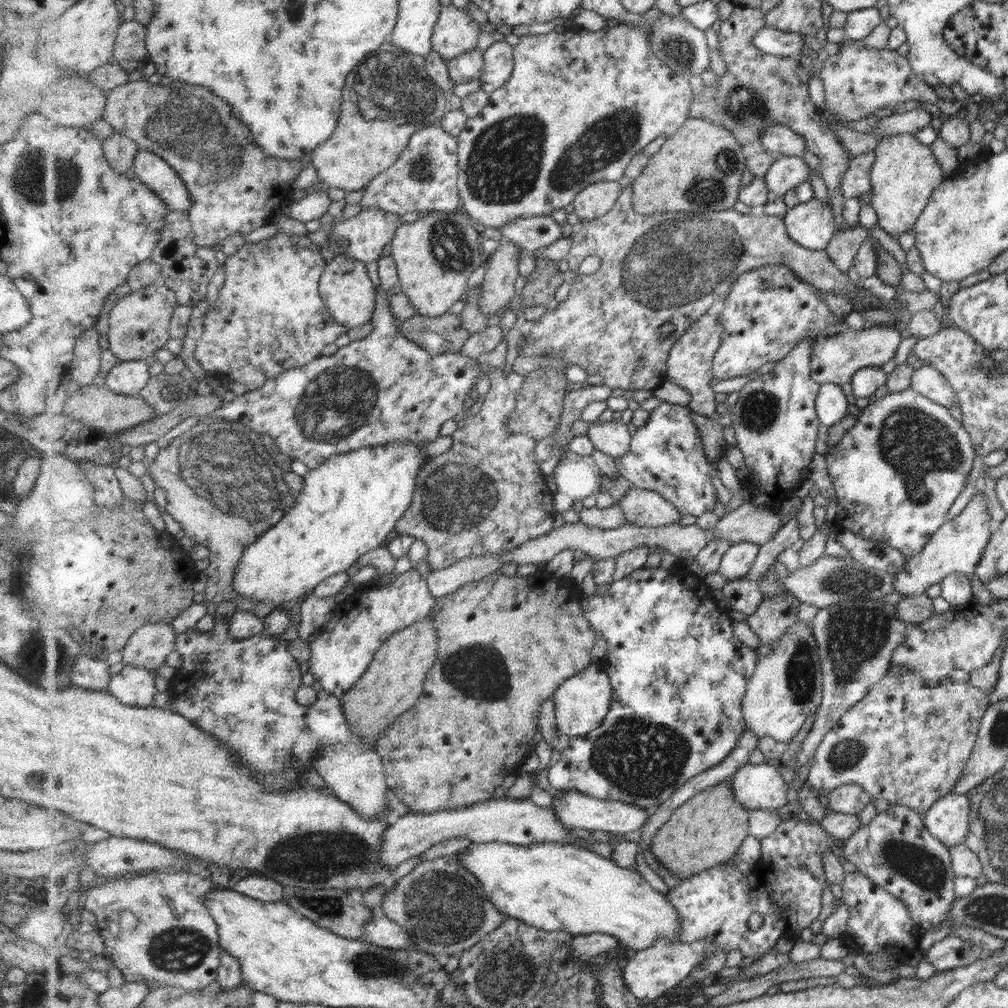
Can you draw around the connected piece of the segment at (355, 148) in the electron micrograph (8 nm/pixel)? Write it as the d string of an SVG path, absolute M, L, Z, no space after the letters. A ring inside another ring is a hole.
M389 41L349 74L340 123L333 136L311 153L318 178L327 187L364 190L399 160L415 132L441 122L447 100L425 70L425 61Z

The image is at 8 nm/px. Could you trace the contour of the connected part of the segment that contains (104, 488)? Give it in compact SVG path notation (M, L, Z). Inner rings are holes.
M82 460L80 467L93 483L96 502L100 505L111 507L120 505L125 499L129 499L121 490L121 484L113 472L114 466L100 465L94 460Z

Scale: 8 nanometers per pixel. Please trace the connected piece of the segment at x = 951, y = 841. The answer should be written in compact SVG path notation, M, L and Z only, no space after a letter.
M947 793L924 812L925 830L948 850L964 842L968 831L969 801L964 794Z

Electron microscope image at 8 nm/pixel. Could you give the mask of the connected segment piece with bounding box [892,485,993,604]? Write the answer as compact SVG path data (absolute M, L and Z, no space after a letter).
M980 485L978 494L965 505L963 510L941 526L926 540L923 548L918 553L904 558L902 567L894 574L892 590L899 592L902 597L909 597L923 593L929 586L939 583L949 573L963 573L972 586L973 603L988 604L992 594L986 589L985 584L974 577L974 568L980 559L982 548L987 544L991 531L989 527L990 516L985 507L985 495Z

